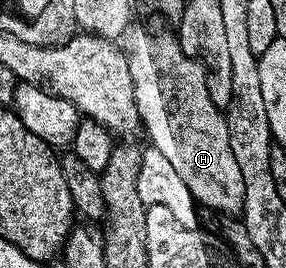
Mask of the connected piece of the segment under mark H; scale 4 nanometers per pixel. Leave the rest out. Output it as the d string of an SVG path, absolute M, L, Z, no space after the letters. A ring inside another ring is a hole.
M137 25L125 34L124 52L128 71L132 75L138 120L144 126L144 133L146 129L150 136L149 144L172 162L173 169L178 172L180 179L184 179L184 183L188 183L188 191L192 191L199 206L215 213L241 214L244 203L244 175L236 163L236 155L232 155L225 112L218 109L216 103L212 103L212 95L208 95L206 69L200 61L184 55L177 36L169 28L145 29L144 26Z

